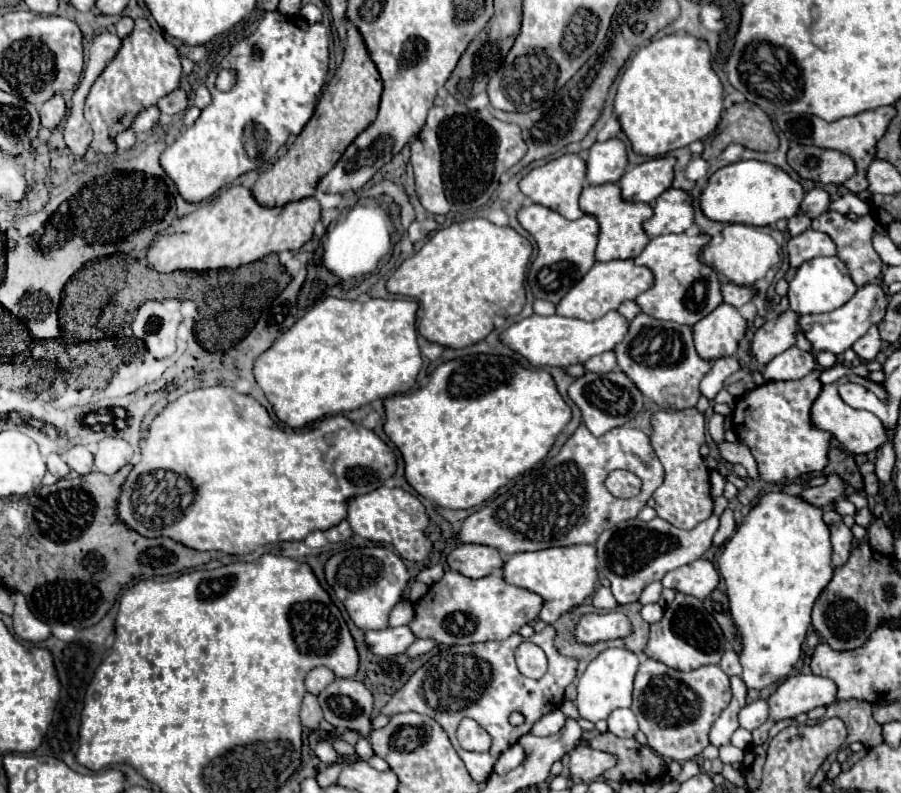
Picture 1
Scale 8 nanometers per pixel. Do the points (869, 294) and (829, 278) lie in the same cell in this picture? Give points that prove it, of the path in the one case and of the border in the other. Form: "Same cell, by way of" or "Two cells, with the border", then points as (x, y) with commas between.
Two cells, with the border (799, 316), (830, 313), (830, 311), (834, 311), (834, 309), (839, 309), (840, 307), (842, 307), (842, 305), (845, 305), (856, 294), (857, 288)

